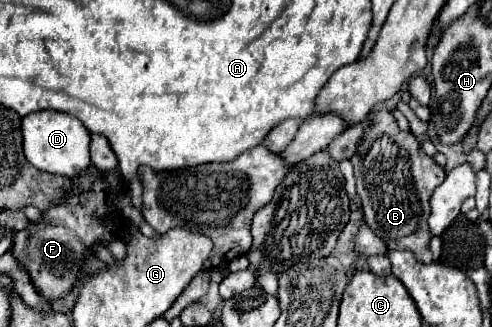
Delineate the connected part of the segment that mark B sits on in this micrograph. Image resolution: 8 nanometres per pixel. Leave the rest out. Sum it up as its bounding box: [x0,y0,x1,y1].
[352,109,446,263]

